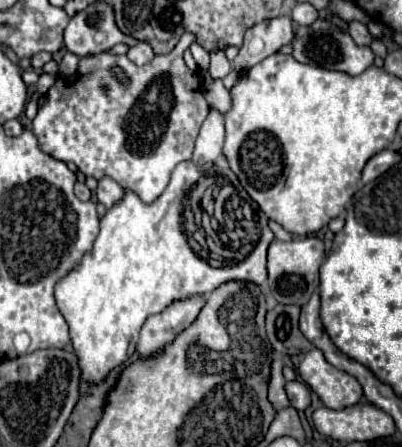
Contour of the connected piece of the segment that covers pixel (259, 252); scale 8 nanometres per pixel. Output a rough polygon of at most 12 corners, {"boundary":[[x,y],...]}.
{"boundary":[[186,160],[102,216],[56,302],[86,382],[136,350],[144,318],[230,280],[266,280],[264,214],[214,268],[188,244]]}

